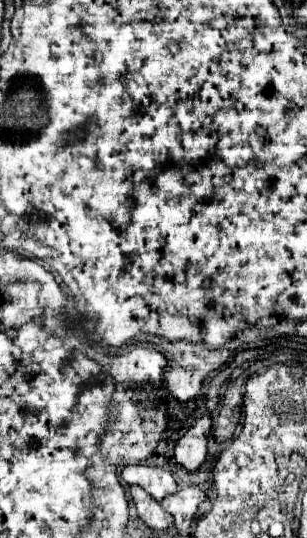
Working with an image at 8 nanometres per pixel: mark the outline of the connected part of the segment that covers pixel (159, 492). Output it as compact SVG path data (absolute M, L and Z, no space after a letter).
M126 465L122 469L122 479L128 485L138 485L142 487L148 495L152 495L156 501L162 501L166 495L176 491L174 477L168 469L164 467L154 467L154 465Z

